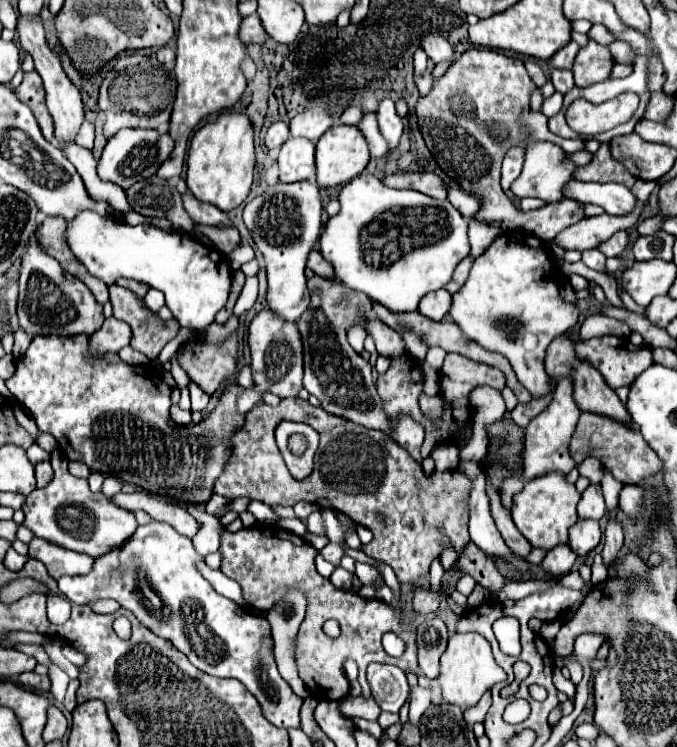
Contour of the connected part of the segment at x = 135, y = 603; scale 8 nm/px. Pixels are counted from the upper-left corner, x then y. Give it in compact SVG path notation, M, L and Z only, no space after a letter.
M149 522L139 526L135 534L123 542L123 546L109 550L101 558L95 558L89 574L83 576L61 576L59 592L75 604L91 604L99 598L113 598L123 608L131 610L135 618L145 624L153 634L169 640L177 650L181 650L193 666L203 670L209 676L217 678L235 678L245 684L245 688L257 698L263 708L263 716L277 728L301 728L299 708L303 698L293 694L291 686L281 678L273 658L273 638L271 626L265 616L251 614L233 600L217 594L213 586L197 570L197 564L203 560L201 554L191 544L191 538L179 534L173 526L165 522Z

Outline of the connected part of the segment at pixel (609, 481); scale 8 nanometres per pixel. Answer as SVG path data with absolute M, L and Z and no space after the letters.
M605 472L603 480L601 480L601 486L603 486L603 496L605 496L607 510L611 512L611 510L615 510L617 504L619 504L619 492L621 492L623 484L621 484L621 482L615 482L615 478L613 478L609 472Z

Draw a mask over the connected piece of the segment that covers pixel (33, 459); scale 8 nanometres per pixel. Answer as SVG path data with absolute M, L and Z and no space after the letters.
M33 444L29 450L27 450L27 458L29 458L29 462L31 464L39 464L39 462L43 462L43 460L49 460L49 452L45 452L41 446L37 446L37 444Z

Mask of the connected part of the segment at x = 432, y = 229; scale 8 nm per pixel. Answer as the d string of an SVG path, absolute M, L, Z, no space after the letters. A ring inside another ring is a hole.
M359 174L343 186L339 202L341 212L329 218L319 238L321 254L333 264L335 276L345 282L345 286L367 294L391 312L417 310L419 300L443 288L451 280L455 266L469 254L467 220L447 200L435 200L413 190L395 190L373 174ZM421 232L425 232L425 244L419 238ZM391 248L393 252L397 252L397 248L401 250L401 254L395 254L395 262L389 258Z

